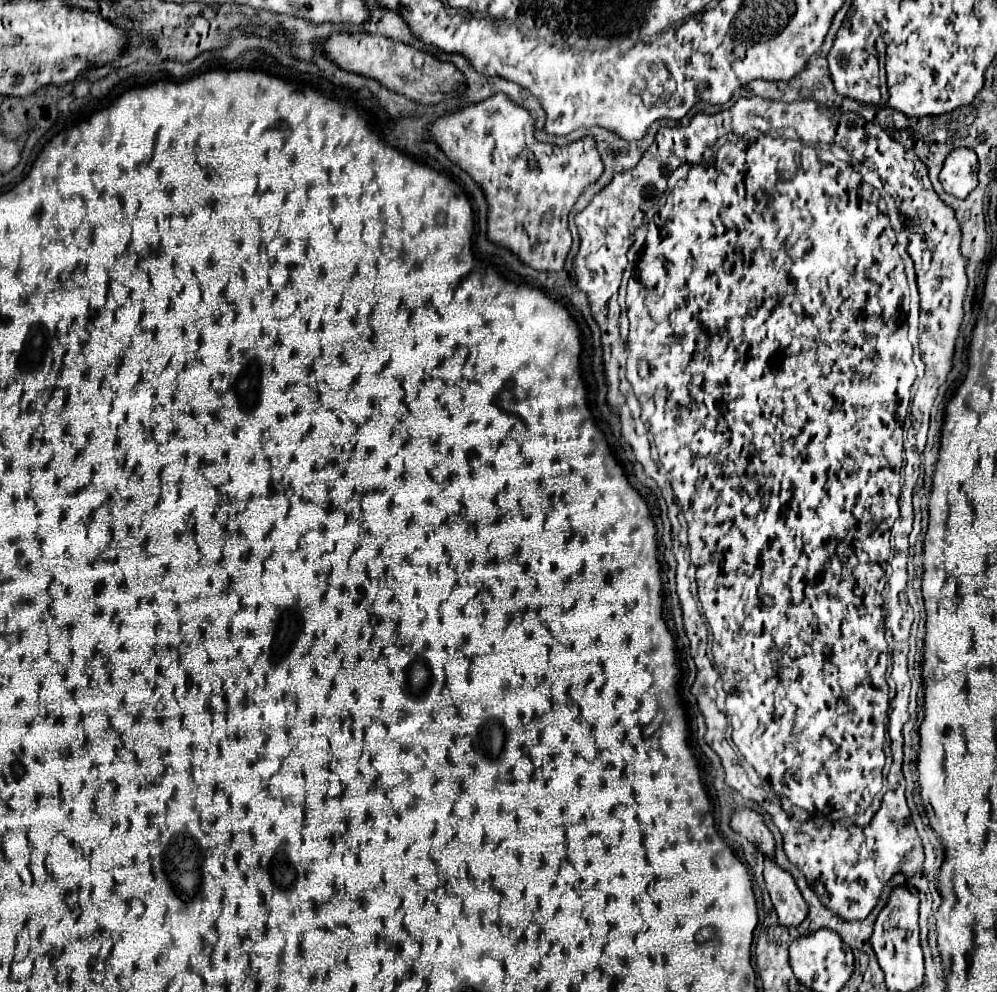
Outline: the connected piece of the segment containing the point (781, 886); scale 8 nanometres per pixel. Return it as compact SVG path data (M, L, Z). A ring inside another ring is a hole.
M764 860L766 892L778 914L778 924L784 928L800 926L808 916L808 904L802 898L794 878L784 872L774 860Z

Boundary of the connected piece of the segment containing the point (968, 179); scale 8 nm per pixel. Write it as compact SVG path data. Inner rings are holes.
M956 148L948 154L940 172L944 192L954 198L968 196L978 186L978 156L968 148Z

